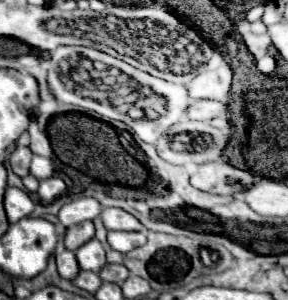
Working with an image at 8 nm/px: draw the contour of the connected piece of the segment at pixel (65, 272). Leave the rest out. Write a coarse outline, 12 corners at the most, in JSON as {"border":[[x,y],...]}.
{"border":[[69,249],[55,253],[57,271],[73,281],[81,271],[75,253]]}

